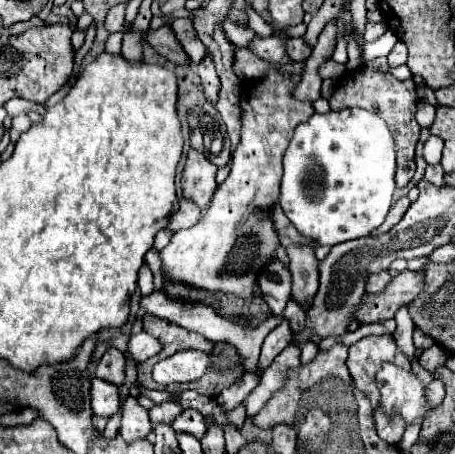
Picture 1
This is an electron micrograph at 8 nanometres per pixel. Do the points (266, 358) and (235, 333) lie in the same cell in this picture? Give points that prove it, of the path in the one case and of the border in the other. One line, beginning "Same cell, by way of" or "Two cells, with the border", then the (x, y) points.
Two cells, with the border (263, 372), (258, 367), (258, 363), (263, 342), (268, 334), (280, 325), (284, 319), (289, 320), (293, 333)

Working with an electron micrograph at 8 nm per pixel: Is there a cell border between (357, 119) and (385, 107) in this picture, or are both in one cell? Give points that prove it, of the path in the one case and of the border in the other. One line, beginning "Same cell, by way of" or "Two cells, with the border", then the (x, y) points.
Two cells, with the border (332, 111), (363, 108), (378, 114), (386, 122), (395, 142), (395, 189)

